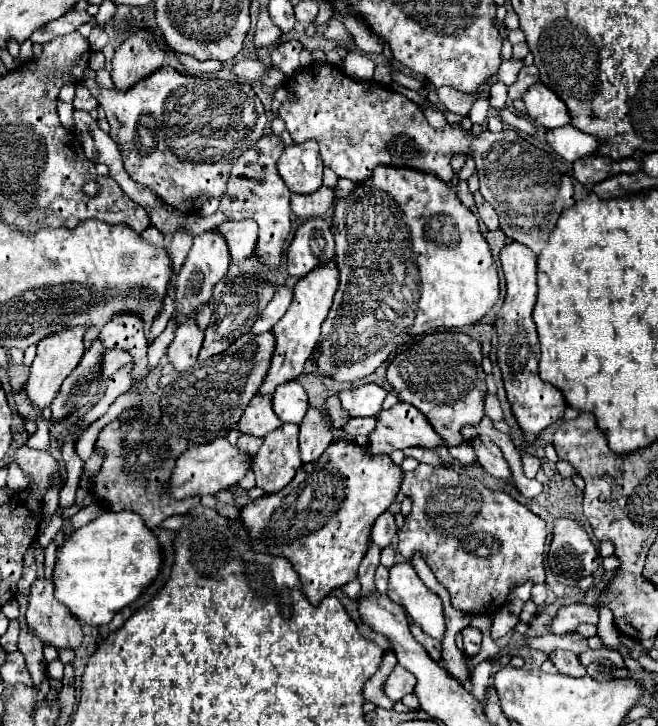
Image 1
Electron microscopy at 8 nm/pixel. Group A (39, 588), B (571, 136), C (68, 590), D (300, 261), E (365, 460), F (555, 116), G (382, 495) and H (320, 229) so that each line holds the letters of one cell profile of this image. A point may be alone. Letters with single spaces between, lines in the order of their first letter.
A
B
C
D H
E G
F

